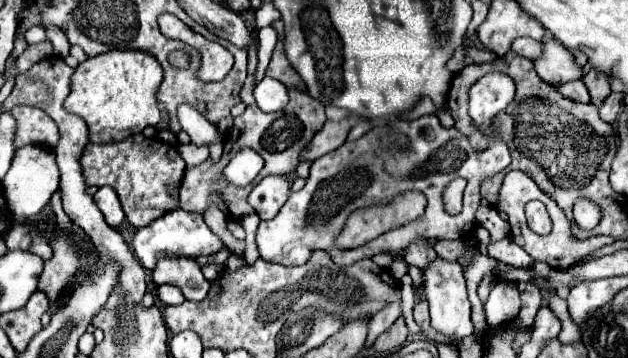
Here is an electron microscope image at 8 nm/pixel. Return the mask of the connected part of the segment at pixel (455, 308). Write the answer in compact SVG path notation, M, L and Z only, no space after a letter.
M436 257L422 271L422 277L424 277L422 295L430 303L430 317L432 317L434 329L438 329L440 333L448 335L454 341L460 341L466 335L472 335L474 325L470 321L470 301L468 301L468 295L466 295L466 279L462 275L462 267L458 263Z

